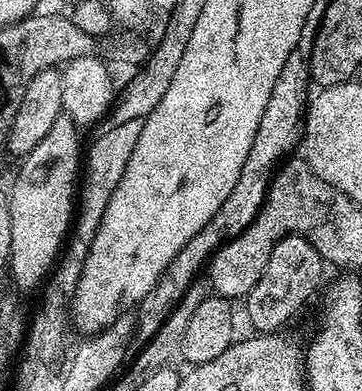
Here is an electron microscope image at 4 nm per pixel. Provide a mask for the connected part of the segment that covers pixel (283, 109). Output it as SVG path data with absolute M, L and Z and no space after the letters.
M302 49L291 53L289 60L285 60L285 68L281 68L281 76L273 84L273 92L269 96L269 104L265 108L265 116L261 116L261 124L257 124L257 136L253 136L253 148L249 148L249 156L241 168L241 176L237 176L237 187L229 194L225 204L218 210L213 220L177 252L173 264L157 280L153 287L142 300L139 301L137 313L133 318L133 338L136 343L148 342L157 336L157 328L169 320L173 308L181 300L181 296L191 283L200 277L195 266L206 267L211 255L225 241L238 235L257 216L267 198L267 189L271 187L271 180L277 173L277 167L292 153L291 149L298 147L303 133L305 111L309 101L307 86L309 87L309 62Z

